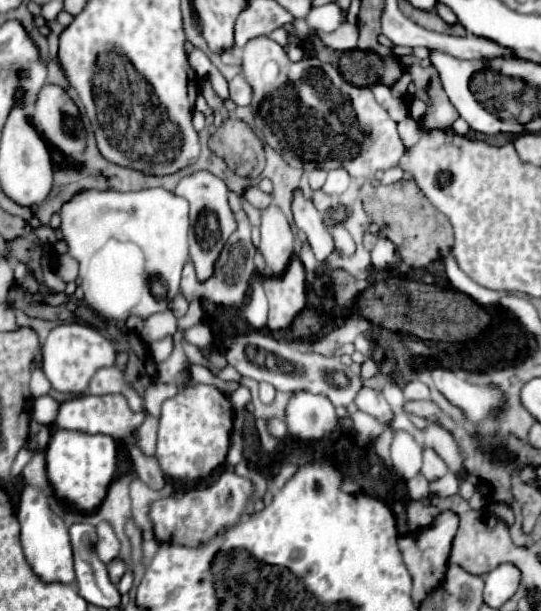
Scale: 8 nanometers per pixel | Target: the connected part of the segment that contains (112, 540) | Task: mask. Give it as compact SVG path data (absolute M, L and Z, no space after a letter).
M107 522L97 524L97 536L99 536L99 540L95 544L95 552L97 552L99 560L109 564L111 560L119 558L119 548L121 546L119 546L119 540L117 540L111 524L107 524Z

